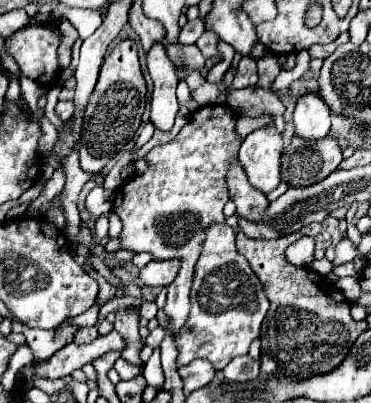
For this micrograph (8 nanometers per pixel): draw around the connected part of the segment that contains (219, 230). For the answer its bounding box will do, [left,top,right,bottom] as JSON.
[176,222,270,370]

